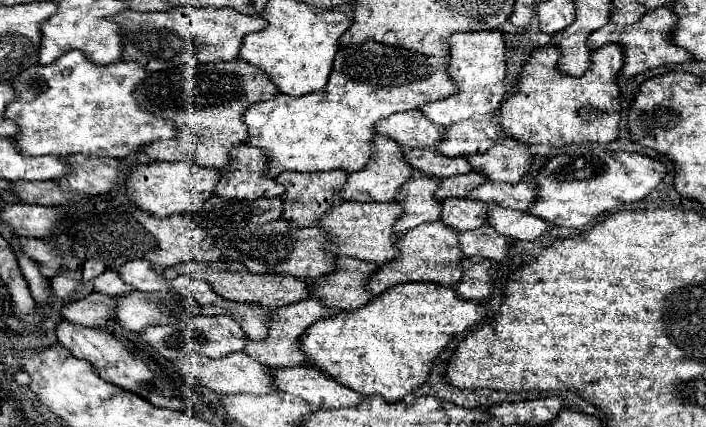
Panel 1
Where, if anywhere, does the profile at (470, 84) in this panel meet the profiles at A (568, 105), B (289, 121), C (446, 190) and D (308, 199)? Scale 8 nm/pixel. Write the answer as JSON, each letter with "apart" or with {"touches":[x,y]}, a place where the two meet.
{"A":{"touches":[503,100]},"B":{"touches":[451,81]},"C":"apart","D":"apart"}

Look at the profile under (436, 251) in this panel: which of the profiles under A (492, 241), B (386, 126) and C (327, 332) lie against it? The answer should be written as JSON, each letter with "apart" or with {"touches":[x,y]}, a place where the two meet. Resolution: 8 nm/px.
{"A":{"touches":[458,247]},"B":"apart","C":{"touches":[414,281]}}

